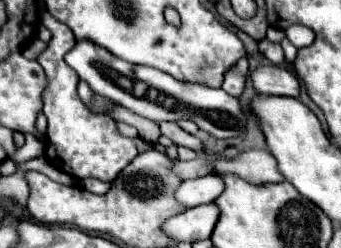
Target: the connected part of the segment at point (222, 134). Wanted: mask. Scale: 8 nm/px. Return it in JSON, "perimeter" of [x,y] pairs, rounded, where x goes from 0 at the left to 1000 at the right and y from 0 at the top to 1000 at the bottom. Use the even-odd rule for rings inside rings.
{"perimeter":[[[226,161],[220,194],[202,202],[202,218],[191,226],[191,250],[232,298],[238,323],[261,339],[279,379],[320,395],[449,492],[537,476],[566,484],[589,524],[625,540],[630,556],[683,556],[718,532],[724,484],[695,395],[672,387],[648,355],[525,331],[501,315],[501,298],[455,282],[443,266],[396,266],[355,234],[337,234],[331,218],[320,218],[320,202],[302,202],[302,185],[279,185],[255,161]]]}

